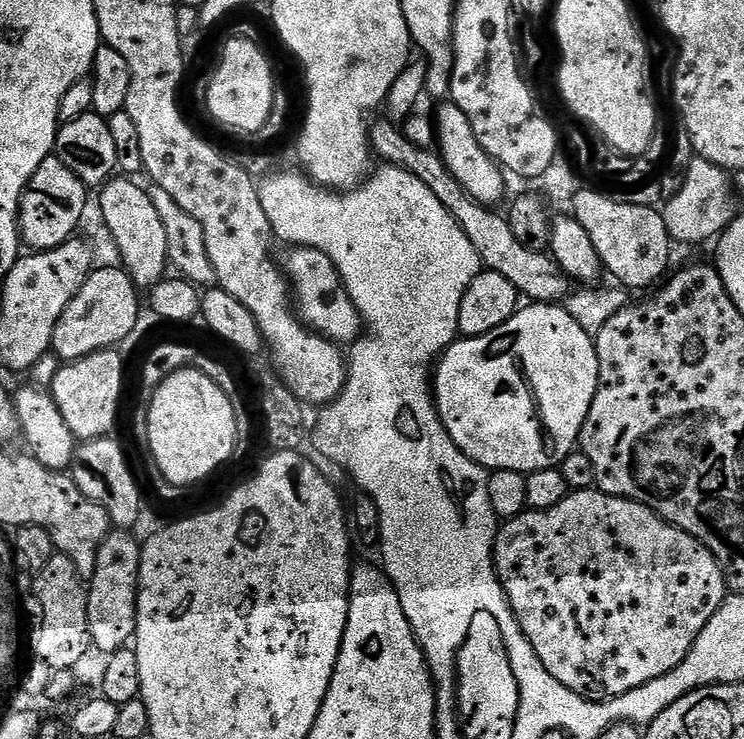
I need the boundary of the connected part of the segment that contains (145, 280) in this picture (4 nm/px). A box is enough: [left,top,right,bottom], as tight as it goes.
[99,178,170,290]

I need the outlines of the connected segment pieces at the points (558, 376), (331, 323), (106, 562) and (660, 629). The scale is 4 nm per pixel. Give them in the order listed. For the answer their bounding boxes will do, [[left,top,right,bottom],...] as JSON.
[[434,302,598,473],[282,246,362,341],[87,530,141,654],[492,487,726,700]]

